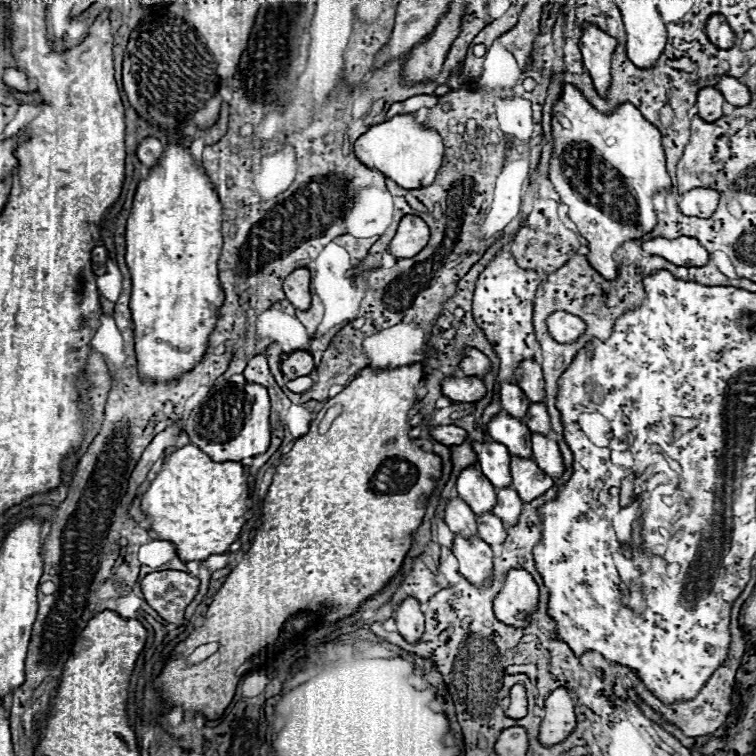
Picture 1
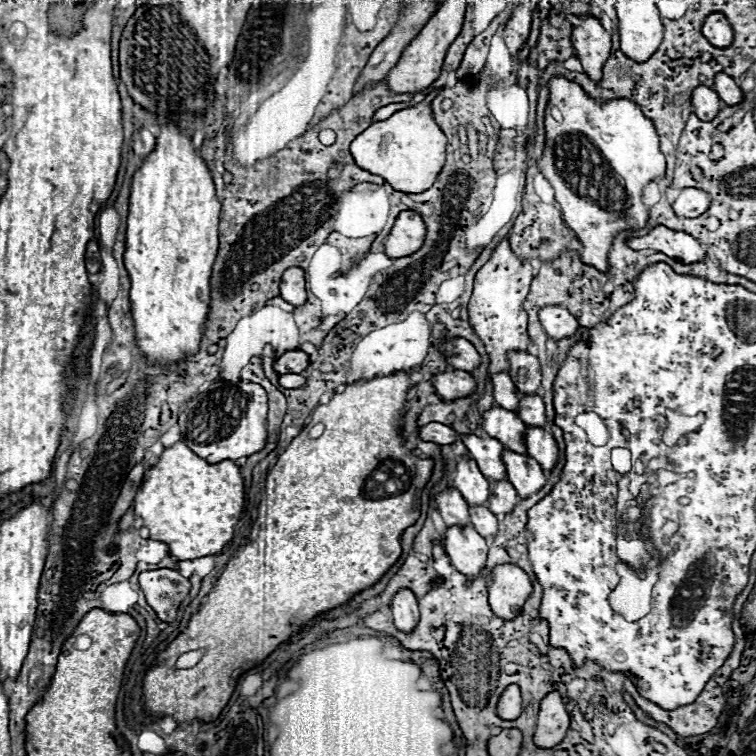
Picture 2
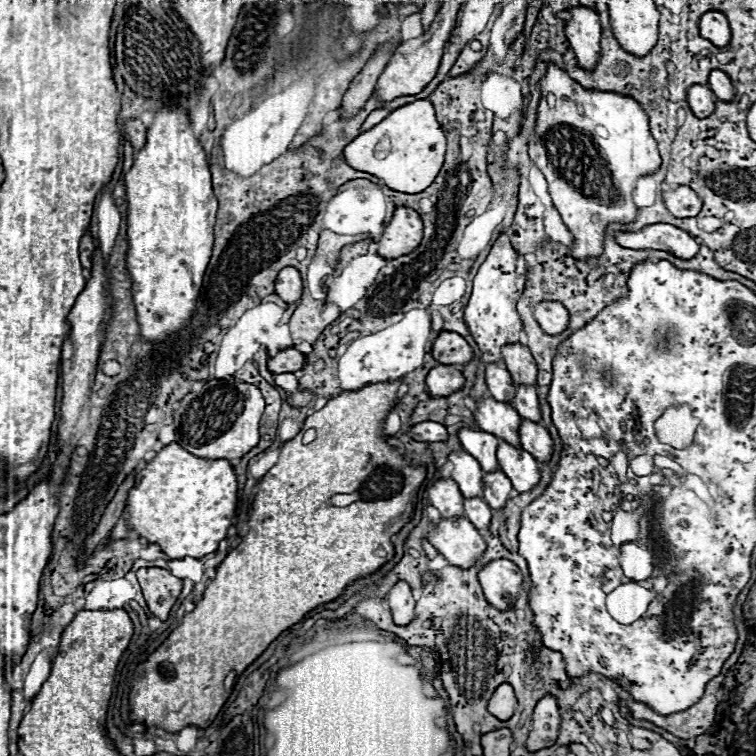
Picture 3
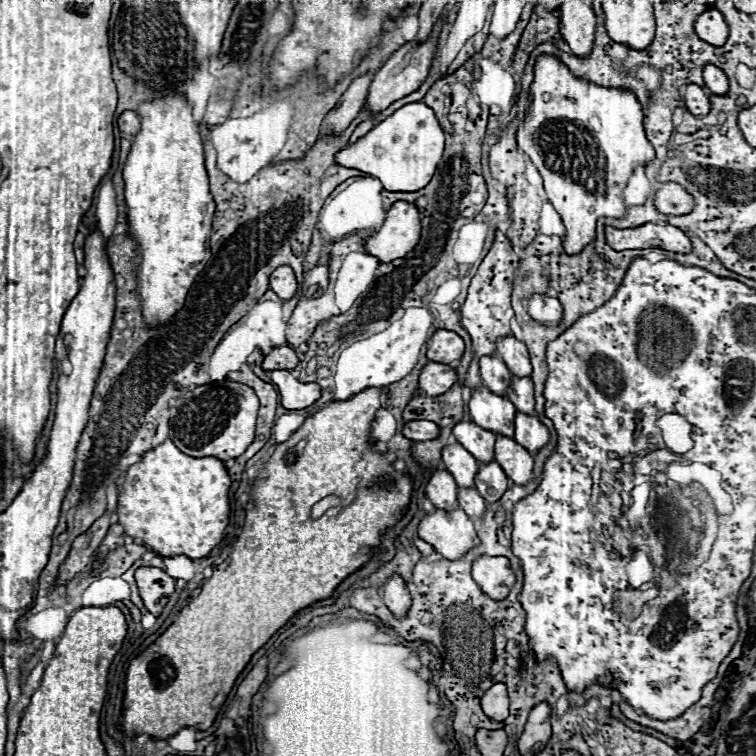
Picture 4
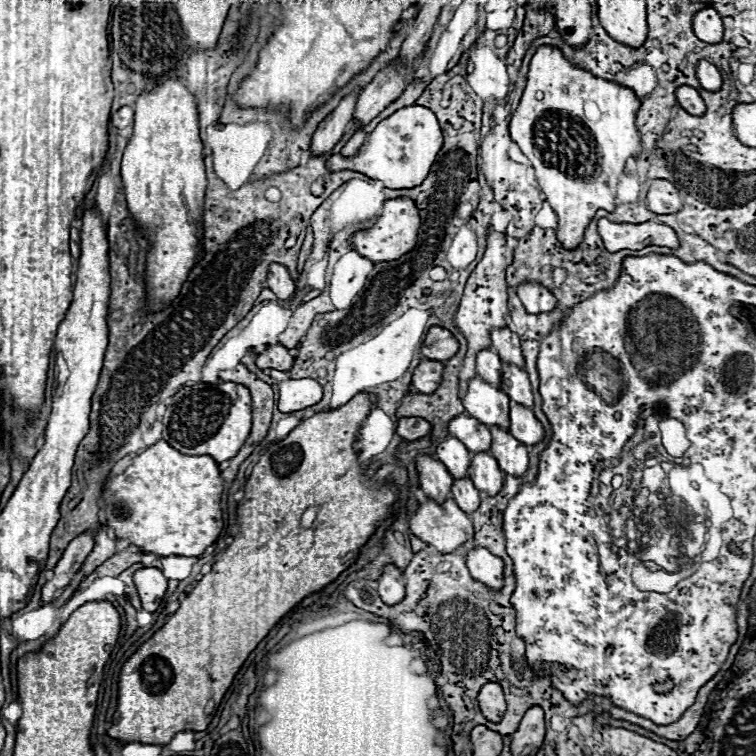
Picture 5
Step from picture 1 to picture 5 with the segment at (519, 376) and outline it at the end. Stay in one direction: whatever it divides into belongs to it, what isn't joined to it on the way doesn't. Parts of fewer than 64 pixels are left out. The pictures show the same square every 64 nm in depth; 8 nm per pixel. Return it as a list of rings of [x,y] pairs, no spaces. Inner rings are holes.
[[[494,328],[490,330],[490,340],[490,346],[500,354],[504,362],[514,362],[516,366],[524,368],[520,338],[514,332],[510,332],[508,328]]]

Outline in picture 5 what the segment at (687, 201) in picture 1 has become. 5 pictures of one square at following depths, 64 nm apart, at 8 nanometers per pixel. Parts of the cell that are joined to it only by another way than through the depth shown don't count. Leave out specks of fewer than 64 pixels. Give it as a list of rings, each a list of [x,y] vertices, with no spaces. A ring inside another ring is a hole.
[[[648,180],[646,206],[654,214],[672,214],[680,210],[682,198],[672,182],[668,180]]]

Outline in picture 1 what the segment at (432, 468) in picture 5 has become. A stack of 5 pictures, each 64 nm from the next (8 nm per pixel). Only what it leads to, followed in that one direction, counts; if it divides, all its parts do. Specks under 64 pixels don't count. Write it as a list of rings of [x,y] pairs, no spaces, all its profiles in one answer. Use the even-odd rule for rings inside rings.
[[[452,498],[452,500],[446,502],[444,522],[448,524],[448,528],[452,532],[462,534],[464,538],[478,534],[476,516],[474,516],[474,512],[470,510],[470,506],[462,498]]]

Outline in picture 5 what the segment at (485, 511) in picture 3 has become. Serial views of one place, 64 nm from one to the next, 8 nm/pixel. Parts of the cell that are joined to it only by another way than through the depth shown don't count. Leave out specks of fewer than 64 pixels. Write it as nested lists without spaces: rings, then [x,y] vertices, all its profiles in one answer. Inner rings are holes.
[[[456,478],[452,484],[452,496],[456,500],[456,504],[470,514],[470,510],[478,508],[478,490],[474,488],[474,484],[470,482],[470,478]]]

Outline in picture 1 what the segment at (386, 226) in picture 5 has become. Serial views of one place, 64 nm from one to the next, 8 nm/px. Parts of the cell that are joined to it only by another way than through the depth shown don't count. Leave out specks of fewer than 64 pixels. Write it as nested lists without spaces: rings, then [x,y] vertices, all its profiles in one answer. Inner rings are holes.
[[[406,214],[400,220],[394,238],[390,240],[388,250],[396,258],[412,258],[414,254],[418,254],[418,250],[426,246],[428,238],[430,238],[430,230],[426,222],[420,216]]]

